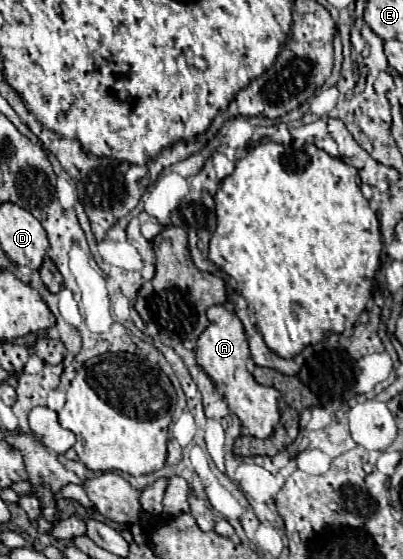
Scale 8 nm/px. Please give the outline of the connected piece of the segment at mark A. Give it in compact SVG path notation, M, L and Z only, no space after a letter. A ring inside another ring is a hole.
M210 306L206 314L210 326L196 340L196 362L216 384L218 392L224 394L228 408L240 418L242 426L248 428L248 432L256 438L268 438L280 420L278 390L258 384L248 372L246 360L250 358L250 350L244 336L244 326L238 316L234 312L228 312L224 306Z

